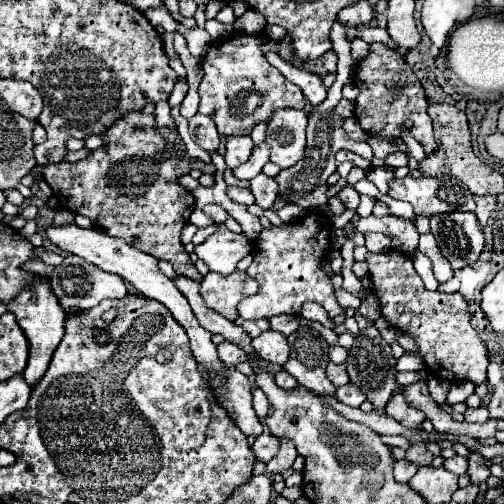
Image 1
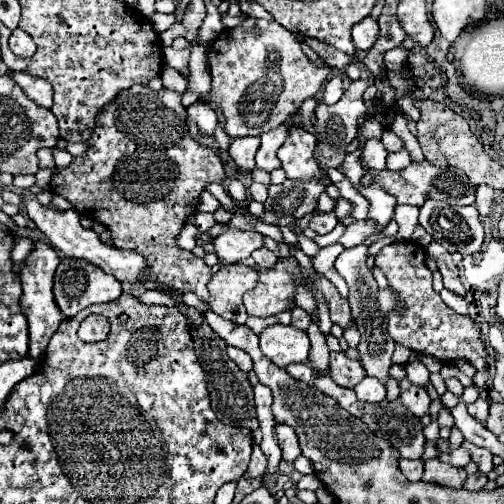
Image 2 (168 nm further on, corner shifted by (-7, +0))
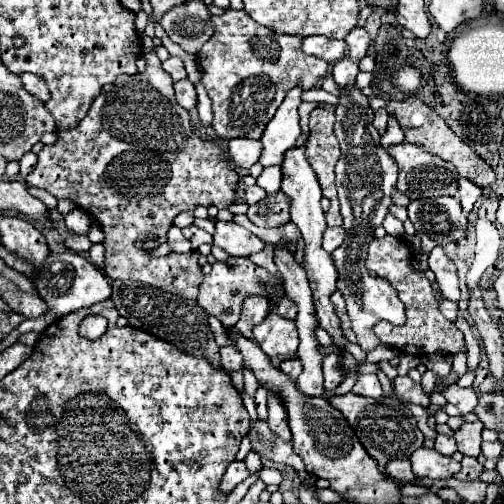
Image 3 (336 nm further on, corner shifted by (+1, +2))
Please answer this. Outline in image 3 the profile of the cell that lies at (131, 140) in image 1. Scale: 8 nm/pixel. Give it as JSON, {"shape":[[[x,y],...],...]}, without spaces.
{"shape":[[[146,53],[146,71],[136,75],[120,75],[114,83],[104,85],[98,97],[94,97],[90,111],[76,127],[66,131],[56,129],[56,143],[44,145],[38,153],[36,169],[26,177],[26,185],[46,189],[56,199],[70,199],[82,211],[90,213],[102,227],[106,241],[106,275],[110,279],[138,281],[150,287],[164,289],[168,293],[180,295],[184,299],[198,297],[198,285],[204,273],[198,265],[198,253],[170,253],[168,257],[152,257],[150,253],[138,249],[136,239],[146,239],[146,235],[162,235],[174,223],[174,217],[182,211],[194,211],[198,205],[226,209],[236,201],[240,175],[234,171],[232,161],[226,151],[212,141],[204,141],[194,135],[190,125],[190,115],[180,109],[174,97],[172,77],[160,67],[156,53]]]}

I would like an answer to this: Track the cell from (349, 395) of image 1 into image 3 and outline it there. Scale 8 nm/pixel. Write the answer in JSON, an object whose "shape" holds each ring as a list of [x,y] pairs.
{"shape":[[[360,375],[356,379],[356,385],[354,385],[352,393],[364,395],[364,397],[374,397],[374,399],[378,399],[378,397],[384,395],[382,387],[380,387],[380,381],[378,381],[376,375]]]}

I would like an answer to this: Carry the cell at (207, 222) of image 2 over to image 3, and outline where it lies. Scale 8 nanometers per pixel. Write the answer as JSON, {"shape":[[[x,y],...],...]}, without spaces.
{"shape":[[[190,225],[188,229],[190,229],[190,233],[192,233],[192,237],[190,237],[190,243],[192,243],[192,249],[198,249],[198,247],[200,247],[202,243],[212,243],[212,235],[208,235],[206,231],[198,229],[196,225]]]}

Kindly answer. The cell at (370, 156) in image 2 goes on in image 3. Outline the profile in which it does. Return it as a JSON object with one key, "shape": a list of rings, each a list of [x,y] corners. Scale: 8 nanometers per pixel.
{"shape":[[[354,27],[346,35],[346,43],[348,43],[346,59],[350,61],[350,65],[334,65],[334,69],[332,69],[332,77],[340,89],[340,95],[338,95],[340,103],[336,105],[334,133],[340,141],[342,157],[336,165],[336,189],[338,189],[338,199],[340,199],[340,207],[342,207],[340,213],[344,219],[342,227],[346,231],[346,239],[332,253],[332,257],[334,257],[334,265],[338,269],[338,275],[340,275],[338,291],[346,299],[346,311],[352,319],[352,329],[358,337],[358,345],[365,352],[370,352],[380,345],[380,339],[372,331],[376,321],[386,319],[394,325],[402,325],[406,321],[404,303],[398,299],[396,289],[388,281],[372,277],[364,265],[366,249],[374,237],[374,229],[378,225],[382,225],[382,221],[388,213],[390,193],[392,193],[392,189],[396,185],[396,177],[398,177],[398,165],[396,165],[396,161],[392,161],[388,151],[380,145],[380,133],[372,125],[374,111],[370,107],[370,99],[354,83],[356,75],[360,73],[358,63],[368,51],[370,37],[368,37],[366,29]]]}

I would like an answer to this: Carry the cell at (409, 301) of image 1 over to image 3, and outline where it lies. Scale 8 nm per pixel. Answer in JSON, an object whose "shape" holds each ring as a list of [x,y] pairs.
{"shape":[[[392,235],[374,239],[368,245],[366,269],[374,271],[382,279],[388,279],[396,287],[400,301],[406,305],[406,323],[404,325],[392,325],[388,321],[378,321],[374,325],[374,333],[382,343],[388,343],[390,347],[398,349],[400,353],[412,353],[412,355],[430,355],[430,353],[438,353],[438,351],[454,355],[454,353],[466,349],[460,329],[440,313],[432,283],[424,277],[424,273],[414,271],[412,253],[404,239],[398,239]]]}

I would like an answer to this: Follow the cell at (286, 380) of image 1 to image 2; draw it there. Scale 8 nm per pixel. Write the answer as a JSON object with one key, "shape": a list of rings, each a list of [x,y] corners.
{"shape":[[[300,363],[300,365],[288,365],[286,371],[296,379],[296,381],[302,381],[302,383],[312,383],[312,367],[308,363]]]}

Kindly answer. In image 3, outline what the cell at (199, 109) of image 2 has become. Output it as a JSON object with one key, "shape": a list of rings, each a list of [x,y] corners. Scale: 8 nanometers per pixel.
{"shape":[[[188,77],[176,81],[174,89],[176,89],[176,101],[178,101],[178,105],[182,105],[184,109],[196,107],[196,91],[194,91],[194,85],[192,85],[192,81]]]}

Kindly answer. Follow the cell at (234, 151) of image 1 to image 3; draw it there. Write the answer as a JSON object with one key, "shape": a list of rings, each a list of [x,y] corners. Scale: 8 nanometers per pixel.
{"shape":[[[232,139],[228,143],[228,153],[234,165],[242,169],[250,169],[254,163],[258,163],[260,149],[262,149],[260,141],[254,141],[254,139]]]}

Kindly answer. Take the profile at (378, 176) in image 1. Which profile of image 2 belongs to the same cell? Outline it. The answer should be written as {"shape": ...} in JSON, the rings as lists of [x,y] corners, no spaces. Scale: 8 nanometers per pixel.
{"shape":[[[402,149],[402,151],[398,151],[398,153],[390,153],[390,155],[388,155],[388,159],[386,159],[386,169],[390,169],[390,171],[400,171],[400,169],[408,167],[408,163],[412,163],[412,161],[410,161],[406,149]]]}

